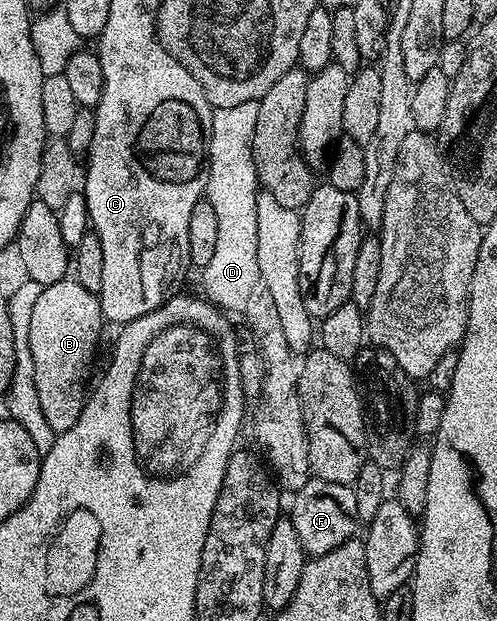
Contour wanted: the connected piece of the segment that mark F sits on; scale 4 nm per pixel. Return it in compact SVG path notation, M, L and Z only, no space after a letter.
M311 478L294 493L293 498L295 501L291 504L289 519L293 522L293 530L297 530L297 538L308 557L329 554L356 535L355 524L357 525L359 515L352 485Z

